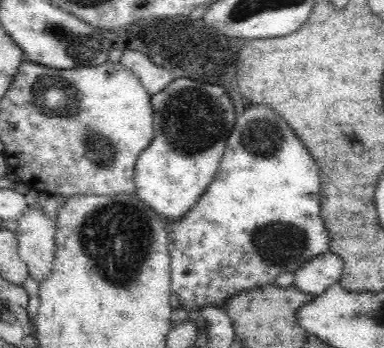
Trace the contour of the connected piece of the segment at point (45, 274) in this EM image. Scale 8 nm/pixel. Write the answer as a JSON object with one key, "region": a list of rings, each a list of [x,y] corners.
{"region":[[[27,205],[23,215],[17,219],[18,253],[23,263],[29,268],[29,276],[41,284],[48,279],[53,272],[55,262],[56,244],[55,229],[56,225],[49,216],[45,215],[41,209]]]}

